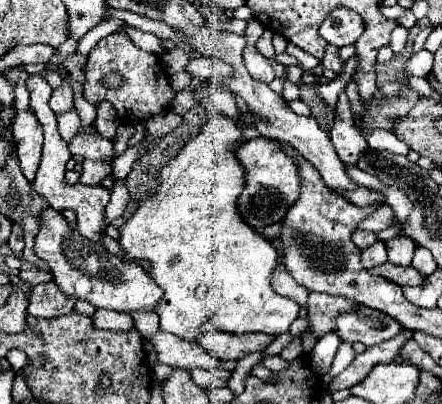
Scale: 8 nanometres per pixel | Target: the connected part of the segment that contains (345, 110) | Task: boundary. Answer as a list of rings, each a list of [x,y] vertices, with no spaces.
[[[345,87],[339,93],[339,103],[337,103],[337,117],[335,125],[331,129],[331,143],[341,157],[345,165],[357,165],[359,157],[367,149],[367,139],[357,131],[353,123],[353,113],[351,113],[351,103],[347,99]]]

